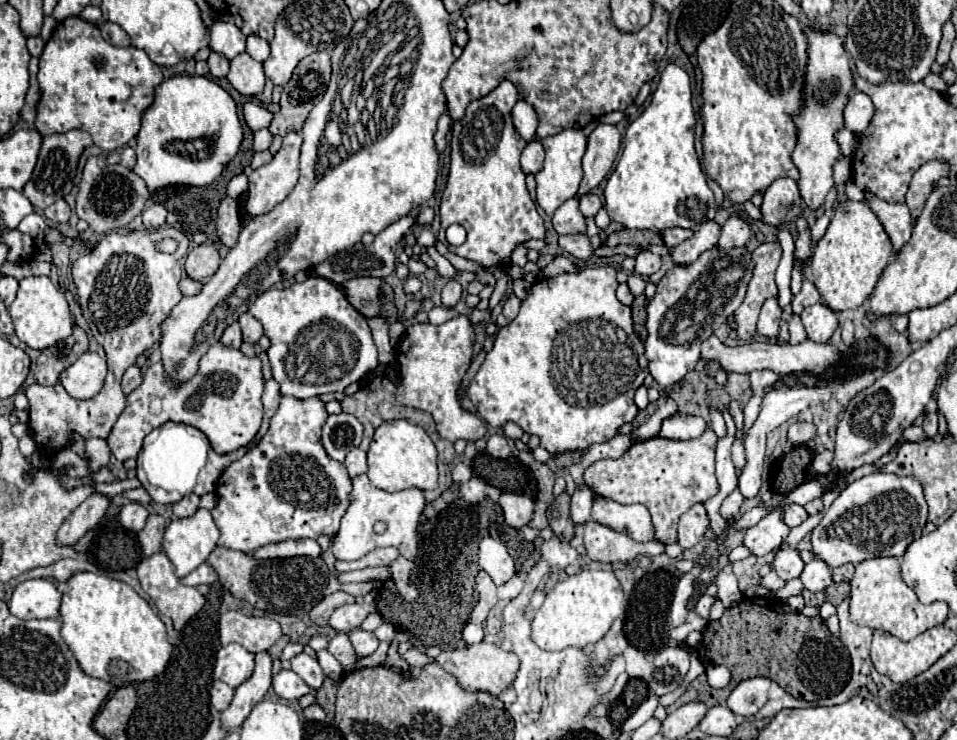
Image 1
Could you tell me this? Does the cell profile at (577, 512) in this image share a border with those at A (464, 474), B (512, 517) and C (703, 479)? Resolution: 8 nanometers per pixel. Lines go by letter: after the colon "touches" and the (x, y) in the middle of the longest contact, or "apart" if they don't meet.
A: apart
B: apart
C: touches (588, 487)

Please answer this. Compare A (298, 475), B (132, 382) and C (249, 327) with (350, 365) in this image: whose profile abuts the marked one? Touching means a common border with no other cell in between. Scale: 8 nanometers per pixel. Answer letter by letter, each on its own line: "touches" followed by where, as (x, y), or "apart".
A: touches (298, 398)
B: apart
C: touches (258, 321)

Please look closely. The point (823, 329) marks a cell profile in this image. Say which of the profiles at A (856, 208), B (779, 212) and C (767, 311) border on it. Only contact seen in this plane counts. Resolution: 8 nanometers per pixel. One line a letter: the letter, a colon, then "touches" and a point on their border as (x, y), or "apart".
A: touches (828, 306)
B: apart
C: apart

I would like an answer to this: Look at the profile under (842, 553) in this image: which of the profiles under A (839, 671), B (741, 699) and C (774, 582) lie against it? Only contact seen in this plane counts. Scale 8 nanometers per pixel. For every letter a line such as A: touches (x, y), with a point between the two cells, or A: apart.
A: apart
B: apart
C: apart

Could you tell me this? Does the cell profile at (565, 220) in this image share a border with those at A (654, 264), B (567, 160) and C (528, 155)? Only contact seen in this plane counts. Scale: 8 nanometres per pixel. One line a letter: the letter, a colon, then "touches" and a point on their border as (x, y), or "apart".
A: apart
B: touches (562, 204)
C: apart

